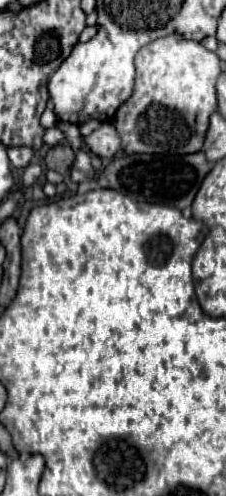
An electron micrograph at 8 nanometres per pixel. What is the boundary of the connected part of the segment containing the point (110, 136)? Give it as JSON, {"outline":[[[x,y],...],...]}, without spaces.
{"outline":[[[103,123],[99,129],[95,129],[83,141],[99,157],[111,159],[111,157],[115,157],[121,151],[121,137],[117,135],[117,129],[111,123]]]}

